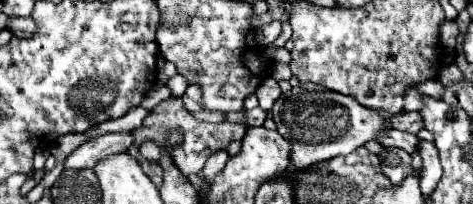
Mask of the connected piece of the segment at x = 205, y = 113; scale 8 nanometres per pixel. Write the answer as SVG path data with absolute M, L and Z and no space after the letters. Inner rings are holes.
M199 110L199 112L189 112L197 120L207 120L207 122L225 122L225 112L209 112L209 110Z

